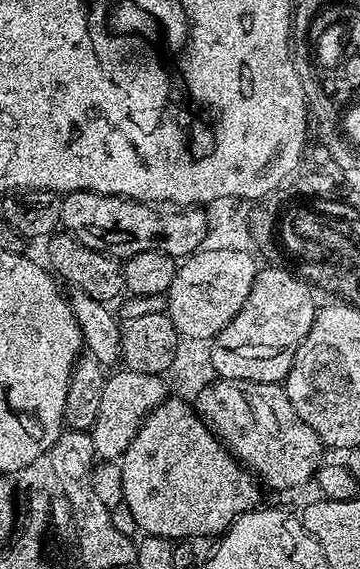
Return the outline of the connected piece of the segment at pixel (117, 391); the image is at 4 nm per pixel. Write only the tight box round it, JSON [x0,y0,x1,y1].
[89,370,168,461]

